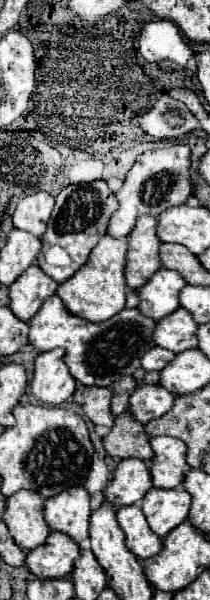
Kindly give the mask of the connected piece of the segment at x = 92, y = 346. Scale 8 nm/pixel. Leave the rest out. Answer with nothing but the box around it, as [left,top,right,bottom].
[28,296,156,386]

